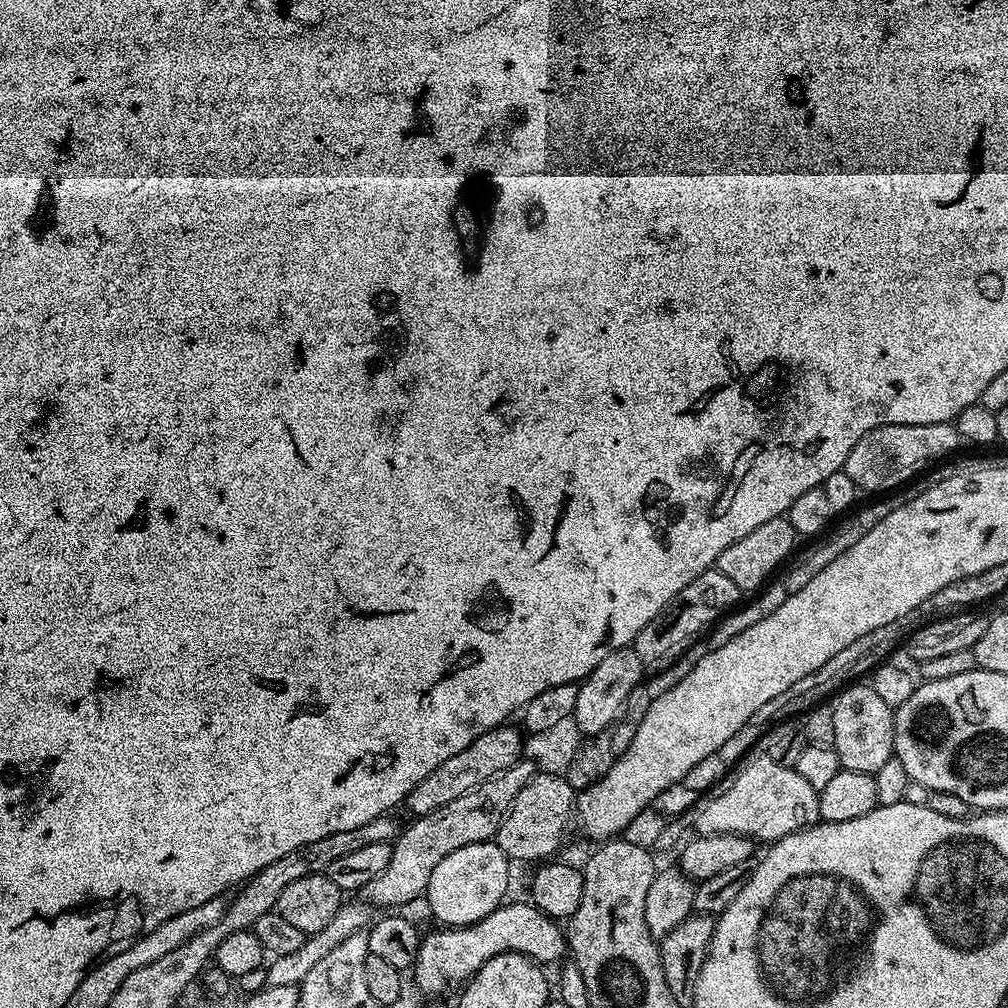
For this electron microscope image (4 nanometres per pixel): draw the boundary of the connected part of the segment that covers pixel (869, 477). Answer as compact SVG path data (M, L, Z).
M955 423L947 424L883 424L874 430L867 432L850 450L850 454L844 463L843 472L855 482L857 489L864 492L880 492L876 494L888 494L909 482L915 481L919 472L927 473L933 466L939 465L956 447L961 447L962 441Z

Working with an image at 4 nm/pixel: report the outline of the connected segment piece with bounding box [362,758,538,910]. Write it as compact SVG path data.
M522 758L510 766L510 770L502 770L502 774L482 782L482 786L462 794L462 798L454 798L454 802L446 802L446 806L430 814L415 817L411 821L413 824L409 828L407 825L392 844L386 870L382 870L374 882L366 882L362 890L363 903L376 910L400 910L403 904L412 904L419 896L421 899L428 891L430 874L434 874L438 862L442 862L446 854L454 854L454 850L462 850L462 846L474 846L495 837L514 798L518 798L522 786L526 786L537 771L535 761Z

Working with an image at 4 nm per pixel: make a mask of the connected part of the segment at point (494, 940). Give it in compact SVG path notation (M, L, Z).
M505 902L477 924L467 926L444 926L441 932L432 932L420 941L420 953L416 956L414 973L416 984L424 996L440 996L448 984L463 986L490 958L503 952L521 952L537 964L549 966L566 956L566 932L557 921L539 912L531 902L511 904Z

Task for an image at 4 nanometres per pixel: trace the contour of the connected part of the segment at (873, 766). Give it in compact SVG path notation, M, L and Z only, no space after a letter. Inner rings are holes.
M854 682L841 689L832 705L835 734L833 748L839 756L841 767L854 770L855 773L875 775L888 760L893 759L895 753L893 746L894 710L887 706L886 702L866 682Z

